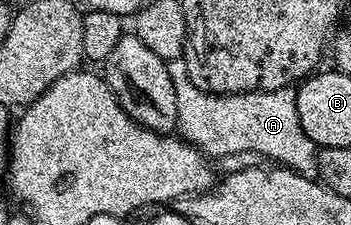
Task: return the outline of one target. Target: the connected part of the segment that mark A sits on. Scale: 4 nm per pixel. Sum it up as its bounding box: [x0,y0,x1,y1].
[167,58,318,180]

